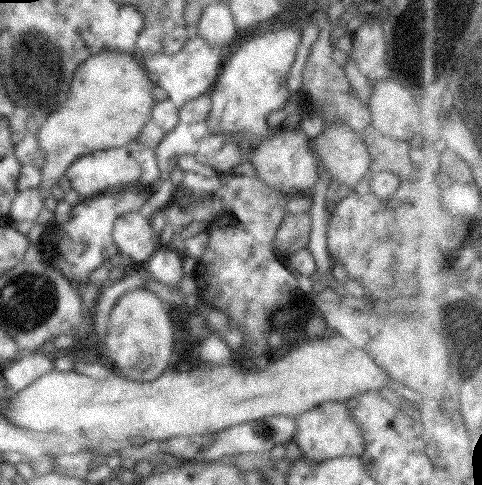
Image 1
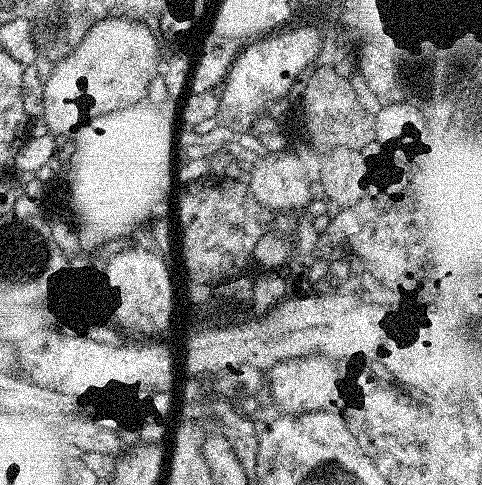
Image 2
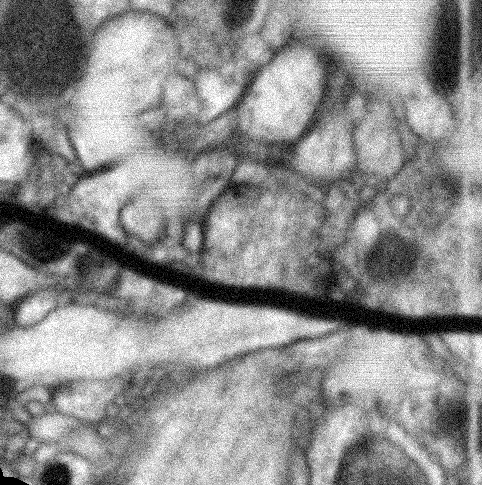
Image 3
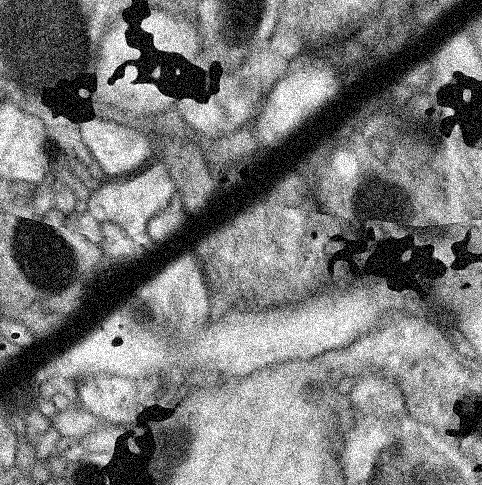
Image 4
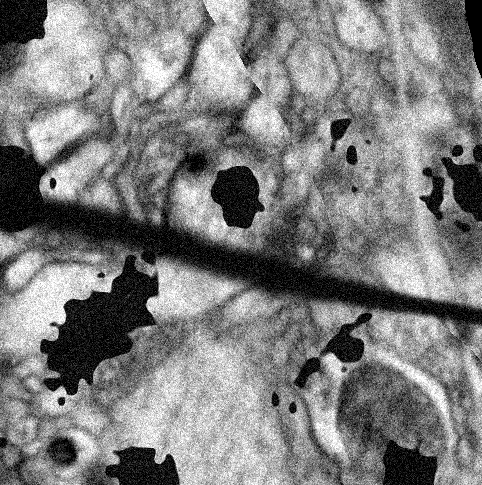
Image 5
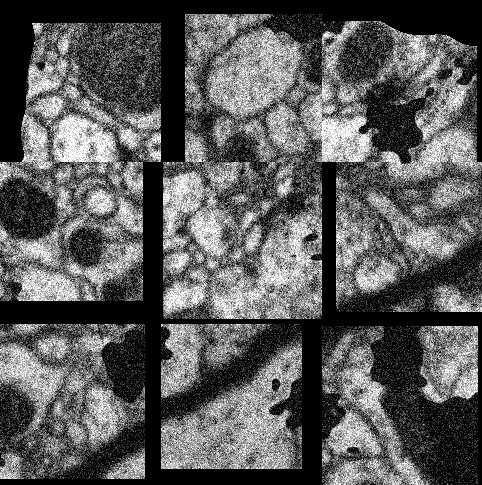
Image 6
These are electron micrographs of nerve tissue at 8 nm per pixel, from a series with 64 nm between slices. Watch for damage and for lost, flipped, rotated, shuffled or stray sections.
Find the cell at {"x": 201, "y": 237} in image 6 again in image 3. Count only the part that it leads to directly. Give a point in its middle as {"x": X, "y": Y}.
{"x": 142, "y": 216}

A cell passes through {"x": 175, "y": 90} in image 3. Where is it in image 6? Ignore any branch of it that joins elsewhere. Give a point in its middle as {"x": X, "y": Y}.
{"x": 283, "y": 124}

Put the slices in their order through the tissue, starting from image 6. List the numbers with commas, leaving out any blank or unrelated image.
6, 4, 3, 5, 1, 2

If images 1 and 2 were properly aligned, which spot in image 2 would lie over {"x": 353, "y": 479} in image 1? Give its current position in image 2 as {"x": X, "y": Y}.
{"x": 329, "y": 443}

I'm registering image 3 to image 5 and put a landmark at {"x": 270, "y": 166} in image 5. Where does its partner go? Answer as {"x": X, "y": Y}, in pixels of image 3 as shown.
{"x": 312, "y": 205}

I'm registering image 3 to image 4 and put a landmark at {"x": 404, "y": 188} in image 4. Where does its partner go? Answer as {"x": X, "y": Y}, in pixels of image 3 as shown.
{"x": 418, "y": 244}

